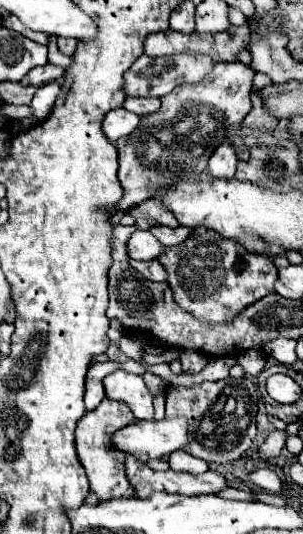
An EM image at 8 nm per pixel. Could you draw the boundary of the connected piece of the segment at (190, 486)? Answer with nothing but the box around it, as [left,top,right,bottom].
[126,455,226,499]

